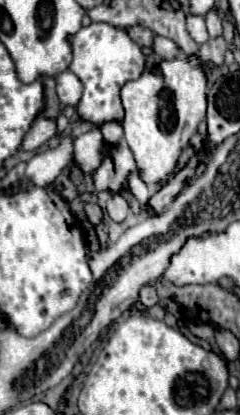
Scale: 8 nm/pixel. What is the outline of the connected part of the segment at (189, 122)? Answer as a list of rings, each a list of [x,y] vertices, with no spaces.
[[[197,54],[173,60],[161,58],[155,68],[143,70],[137,80],[123,86],[121,100],[125,108],[123,138],[135,154],[141,180],[147,186],[167,180],[179,160],[181,150],[197,132],[199,122],[205,120],[207,72],[203,68],[203,62]]]

